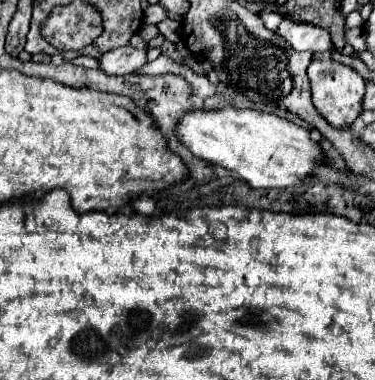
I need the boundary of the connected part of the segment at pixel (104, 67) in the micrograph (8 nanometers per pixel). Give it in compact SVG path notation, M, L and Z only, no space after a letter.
M119 47L113 51L107 51L99 59L99 69L107 75L129 75L139 71L147 61L147 49L135 49L135 47Z

